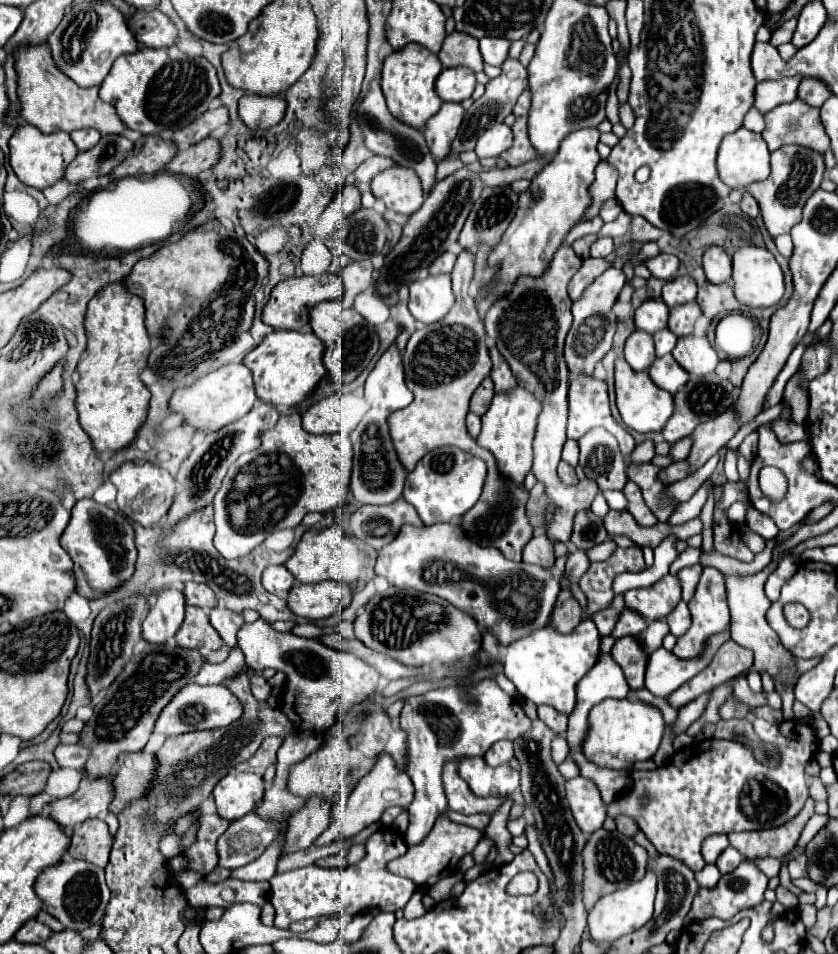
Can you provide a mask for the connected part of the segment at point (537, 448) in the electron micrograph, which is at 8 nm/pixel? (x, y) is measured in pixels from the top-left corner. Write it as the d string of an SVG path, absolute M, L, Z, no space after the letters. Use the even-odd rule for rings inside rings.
M562 245L560 251L554 255L550 269L534 279L534 277L520 277L514 289L504 297L492 303L490 311L486 313L484 325L488 337L496 339L496 347L500 355L508 361L516 381L522 387L528 387L536 399L542 403L542 411L538 415L538 427L534 437L534 467L532 473L538 481L546 485L546 495L556 503L554 521L548 525L548 535L552 541L568 543L572 535L572 521L576 511L588 509L598 493L594 479L578 481L578 485L564 485L556 477L556 461L560 459L562 445L566 441L566 419L568 419L568 369L562 355L566 333L572 325L570 305L572 299L568 297L568 281L580 269L582 259L572 251L572 247Z

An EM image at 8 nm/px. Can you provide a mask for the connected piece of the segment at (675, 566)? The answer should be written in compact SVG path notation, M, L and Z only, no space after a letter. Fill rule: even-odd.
M688 547L688 549L686 549L686 551L682 551L682 553L678 555L678 559L672 563L672 567L670 567L670 573L672 573L672 575L676 575L676 573L678 573L682 567L698 563L698 561L700 561L700 555L702 555L702 551L700 551L700 549Z

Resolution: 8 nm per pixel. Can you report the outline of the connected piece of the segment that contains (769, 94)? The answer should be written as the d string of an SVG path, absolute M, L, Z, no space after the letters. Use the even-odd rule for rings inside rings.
M794 75L794 77L784 77L784 79L778 79L778 81L758 83L756 85L756 101L754 101L754 107L760 113L768 113L776 105L794 101L798 97L796 91L798 91L800 81L802 79L798 75Z

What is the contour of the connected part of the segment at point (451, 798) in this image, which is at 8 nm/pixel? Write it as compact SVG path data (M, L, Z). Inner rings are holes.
M456 759L448 761L444 765L444 791L448 797L448 809L464 813L464 815L476 815L476 813L484 813L484 815L494 815L498 811L498 807L508 799L514 799L512 795L497 799L480 799L478 795L472 795L470 787L460 779L458 775L458 763Z

